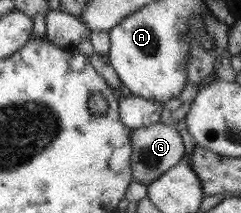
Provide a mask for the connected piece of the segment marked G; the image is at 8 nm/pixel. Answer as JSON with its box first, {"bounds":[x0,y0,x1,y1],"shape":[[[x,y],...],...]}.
{"bounds":[132,123,188,183],"shape":[[[157,123],[132,133],[132,180],[151,183],[188,154],[187,139],[177,128]]]}

